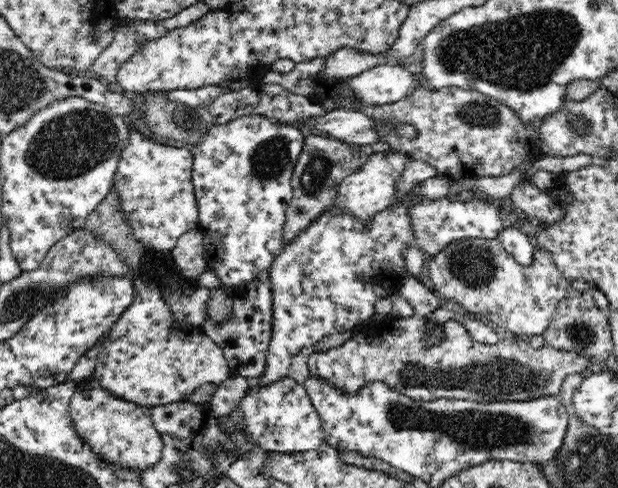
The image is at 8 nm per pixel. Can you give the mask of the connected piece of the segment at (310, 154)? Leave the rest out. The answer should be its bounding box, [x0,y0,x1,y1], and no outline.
[282,134,365,246]

